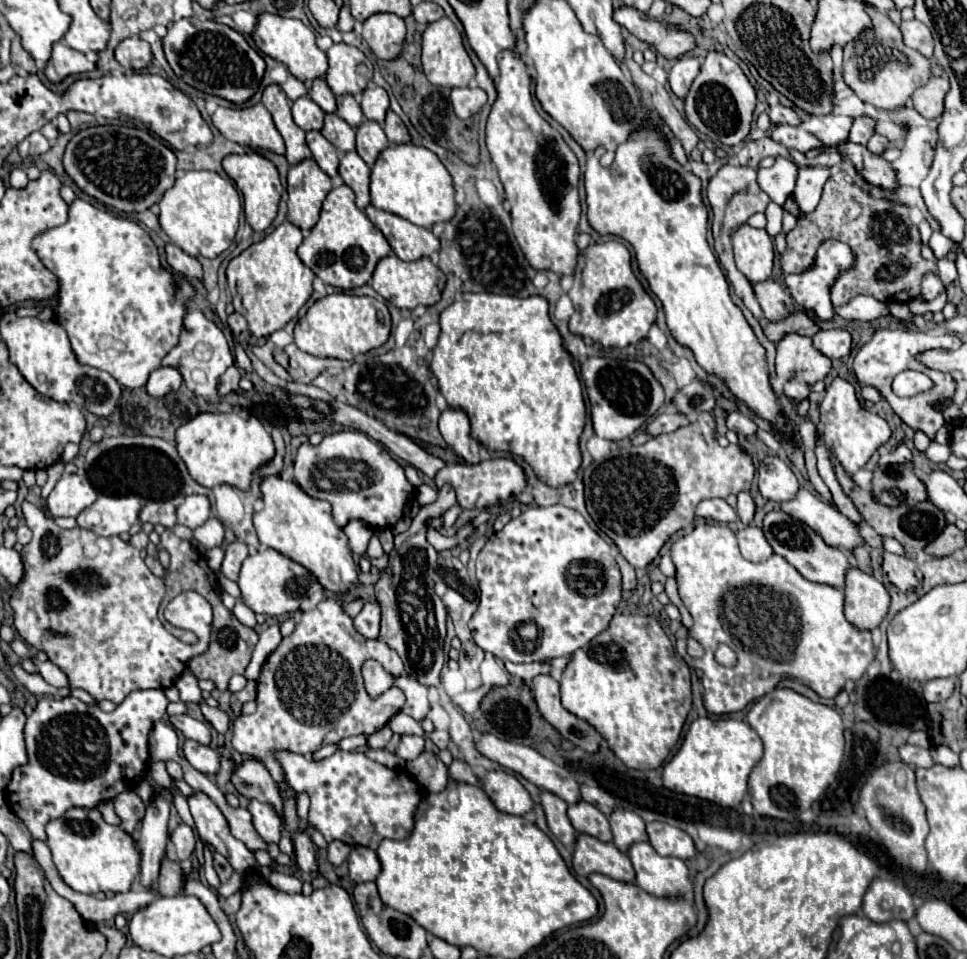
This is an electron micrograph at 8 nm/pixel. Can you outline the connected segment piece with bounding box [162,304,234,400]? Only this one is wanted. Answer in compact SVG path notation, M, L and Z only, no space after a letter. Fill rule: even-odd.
M186 304L186 314L184 314L184 328L180 334L180 342L178 346L174 346L164 358L162 358L162 366L174 366L180 368L180 374L184 378L184 384L198 396L204 396L208 400L218 400L216 394L216 384L220 374L224 374L224 370L234 364L232 354L230 354L230 346L228 340L224 338L222 330L204 318L204 314L192 306ZM200 344L200 348L198 348Z

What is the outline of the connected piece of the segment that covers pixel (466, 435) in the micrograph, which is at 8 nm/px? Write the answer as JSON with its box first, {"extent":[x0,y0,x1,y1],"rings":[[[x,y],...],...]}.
{"extent":[440,408,480,464],"rings":[[[446,408],[440,414],[440,434],[446,444],[466,460],[466,464],[480,462],[478,442],[472,438],[470,420],[462,408]]]}

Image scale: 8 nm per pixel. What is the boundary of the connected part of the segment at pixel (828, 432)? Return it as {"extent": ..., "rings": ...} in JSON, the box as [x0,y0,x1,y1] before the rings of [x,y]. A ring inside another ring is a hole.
{"extent":[818,378,892,474],"rings":[[[834,378],[832,384],[828,386],[826,398],[820,404],[820,422],[818,422],[818,426],[824,432],[826,446],[830,448],[830,452],[834,452],[836,460],[844,466],[844,470],[848,474],[858,472],[870,460],[870,456],[882,444],[886,444],[890,440],[890,436],[892,436],[892,430],[886,424],[886,420],[882,420],[878,414],[868,412],[860,404],[854,386],[850,382],[846,382],[846,380],[842,380],[842,378]]]}

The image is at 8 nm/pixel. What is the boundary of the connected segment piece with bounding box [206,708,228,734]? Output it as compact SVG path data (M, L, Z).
M212 708L216 714L214 714L214 718L206 718L212 726L214 726L214 730L218 732L218 734L226 734L226 730L228 730L228 716L222 712L222 710L218 710L218 708Z

